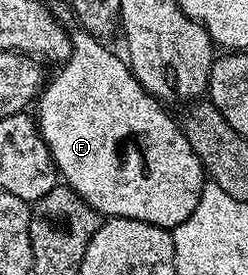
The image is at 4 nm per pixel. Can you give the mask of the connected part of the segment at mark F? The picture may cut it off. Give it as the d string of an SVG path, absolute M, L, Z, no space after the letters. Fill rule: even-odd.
M85 32L72 34L72 56L57 69L60 71L53 78L51 75L47 79L46 85L41 89L38 101L34 106L34 114L38 119L40 135L44 137L44 143L48 146L48 151L59 177L79 198L86 200L86 204L90 204L90 208L94 208L97 214L108 218L133 218L134 220L142 220L165 228L182 224L182 220L186 220L186 216L190 216L190 212L194 212L194 208L198 204L198 196L202 192L206 181L204 165L198 160L194 148L190 148L190 140L186 140L181 123L177 119L175 122L164 111L167 109L157 102L152 95L144 91L142 84L132 75L132 69L129 68L127 61L123 57L120 55L119 58L112 50L104 50L103 45L105 43L94 35Z

